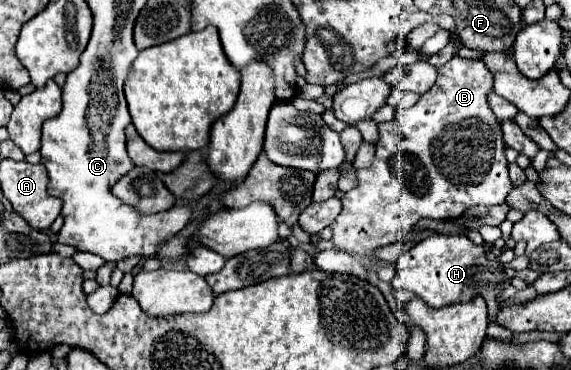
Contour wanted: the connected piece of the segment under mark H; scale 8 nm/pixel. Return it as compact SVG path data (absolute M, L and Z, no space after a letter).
M433 235L433 237L419 241L413 249L409 249L399 259L397 277L393 281L393 287L407 289L407 291L415 293L417 297L421 297L431 307L445 307L445 305L459 303L459 301L471 301L475 295L481 295L487 301L491 317L497 317L497 313L499 313L497 299L509 285L511 285L511 279L507 277L505 267L501 263L497 263L495 259L487 259L483 247L471 243L465 235Z

